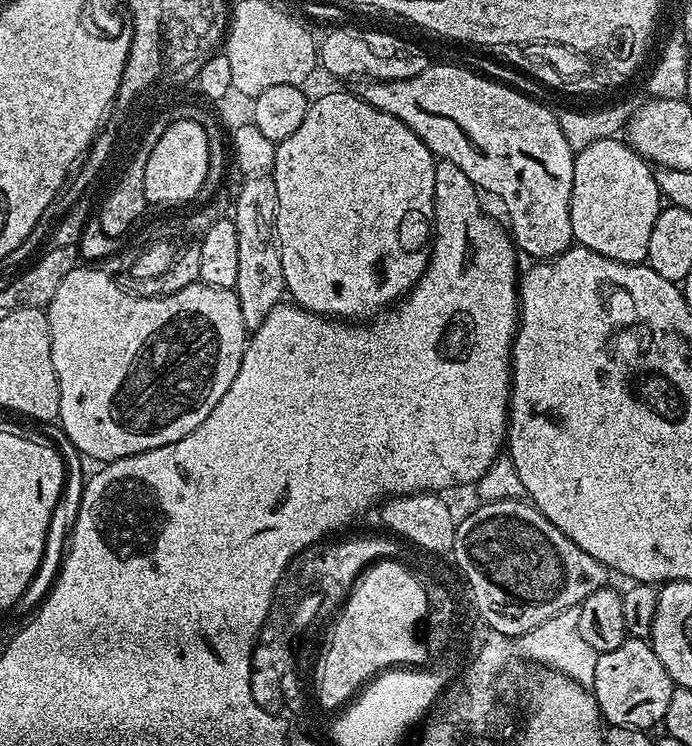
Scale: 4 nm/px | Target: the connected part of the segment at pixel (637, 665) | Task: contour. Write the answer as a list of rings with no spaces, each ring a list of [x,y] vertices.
[[[625,638],[618,650],[597,655],[590,691],[596,697],[601,717],[609,725],[652,730],[655,724],[657,727],[664,719],[673,687],[670,674],[666,674],[666,666],[658,662],[658,654],[654,654],[651,643],[648,640]]]

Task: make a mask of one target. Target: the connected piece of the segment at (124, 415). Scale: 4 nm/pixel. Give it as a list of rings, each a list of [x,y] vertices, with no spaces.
[[[78,266],[62,278],[54,298],[46,309],[48,325],[50,326],[50,350],[54,362],[54,374],[58,378],[58,390],[60,391],[60,415],[58,423],[68,435],[81,457],[99,462],[111,462],[121,460],[134,454],[142,454],[146,450],[154,450],[158,446],[166,446],[186,438],[190,430],[194,430],[202,422],[206,422],[206,414],[218,406],[218,398],[230,390],[230,382],[238,374],[238,366],[242,362],[244,346],[248,342],[249,329],[242,322],[242,306],[238,302],[235,291],[230,288],[215,288],[209,284],[193,282],[187,284],[182,290],[178,290],[169,296],[133,296],[117,284],[111,275],[103,272],[100,266]]]

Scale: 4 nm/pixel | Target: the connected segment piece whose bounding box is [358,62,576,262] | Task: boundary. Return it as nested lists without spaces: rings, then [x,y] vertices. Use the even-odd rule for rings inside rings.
[[[432,62],[414,78],[361,83],[358,95],[410,126],[433,156],[458,166],[481,193],[497,196],[504,203],[510,235],[523,255],[533,256],[536,262],[553,260],[574,244],[570,222],[574,149],[566,142],[555,111],[507,83],[471,70]]]

